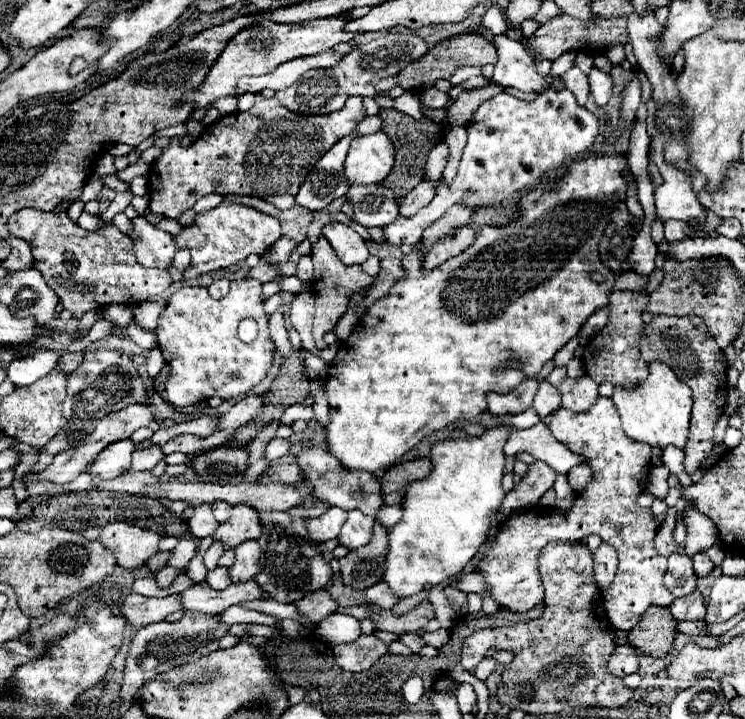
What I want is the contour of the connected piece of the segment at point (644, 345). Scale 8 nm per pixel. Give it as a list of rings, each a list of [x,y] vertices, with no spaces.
[[[654,316],[650,324],[644,326],[642,338],[640,338],[640,352],[646,362],[658,360],[668,364],[678,380],[688,384],[694,392],[694,408],[692,408],[692,420],[690,420],[690,438],[684,446],[686,452],[686,472],[692,474],[700,464],[710,456],[714,448],[714,428],[720,420],[720,414],[726,406],[728,396],[728,384],[726,384],[726,370],[728,364],[724,362],[722,350],[716,346],[716,340],[706,332],[704,322],[698,316]]]

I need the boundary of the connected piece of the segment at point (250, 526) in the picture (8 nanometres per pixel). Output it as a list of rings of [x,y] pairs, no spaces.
[[[234,506],[228,522],[220,524],[214,532],[216,540],[226,542],[230,548],[236,548],[240,542],[258,540],[262,536],[258,510],[252,506]]]

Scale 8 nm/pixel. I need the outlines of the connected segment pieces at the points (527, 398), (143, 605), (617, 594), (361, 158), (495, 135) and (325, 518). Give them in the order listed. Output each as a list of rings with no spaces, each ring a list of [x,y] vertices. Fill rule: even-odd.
[[[526,378],[516,390],[508,394],[487,394],[488,410],[495,415],[520,414],[532,406],[532,398],[538,390],[536,378]]]
[[[128,594],[122,602],[122,612],[126,612],[126,620],[132,628],[140,630],[148,624],[162,622],[168,614],[182,610],[180,594],[170,594],[164,598],[146,598],[140,594]]]
[[[600,396],[596,400],[596,404],[586,412],[572,412],[572,410],[560,408],[550,418],[550,430],[552,430],[554,438],[558,442],[562,442],[568,450],[572,450],[576,454],[582,454],[588,460],[588,466],[594,472],[594,480],[588,484],[588,488],[584,492],[576,494],[576,500],[574,500],[572,508],[566,510],[566,512],[556,512],[556,510],[548,510],[544,506],[536,506],[536,508],[530,508],[526,512],[516,512],[510,518],[506,518],[499,527],[492,550],[484,556],[484,560],[476,568],[484,572],[486,582],[490,586],[494,598],[500,602],[500,606],[504,606],[512,612],[528,612],[530,608],[538,606],[544,600],[542,578],[540,578],[540,572],[538,572],[538,554],[540,554],[540,550],[548,542],[554,542],[554,540],[584,542],[590,534],[596,534],[604,542],[608,542],[610,546],[616,548],[618,560],[620,560],[618,562],[618,575],[615,576],[608,590],[603,593],[604,611],[614,628],[628,632],[640,620],[640,616],[646,612],[648,606],[652,606],[652,604],[654,606],[668,606],[674,600],[674,596],[664,588],[664,582],[662,582],[664,572],[666,572],[666,558],[660,556],[654,550],[654,544],[652,544],[660,522],[652,514],[650,508],[640,508],[636,504],[636,498],[644,490],[642,478],[646,478],[648,470],[650,470],[652,446],[648,446],[644,442],[632,442],[632,438],[628,438],[624,434],[624,430],[620,426],[620,416],[616,414],[616,406],[614,406],[612,398],[604,398],[604,396]],[[488,556],[496,558],[494,564],[488,564]]]
[[[384,132],[358,136],[352,140],[344,178],[352,184],[374,184],[382,182],[394,164],[394,146]]]
[[[560,76],[554,78],[550,88],[546,92],[542,92],[532,102],[520,100],[520,98],[510,96],[506,92],[496,94],[494,98],[480,104],[480,108],[472,114],[470,124],[466,126],[468,128],[468,144],[464,148],[460,168],[458,168],[458,174],[452,180],[452,184],[446,184],[446,180],[440,178],[436,182],[436,196],[426,208],[422,208],[412,218],[396,218],[392,224],[384,226],[386,242],[392,244],[392,246],[402,246],[402,244],[414,246],[422,238],[422,232],[428,226],[432,226],[438,218],[442,218],[442,214],[446,214],[446,210],[454,204],[462,204],[462,206],[472,208],[472,210],[480,210],[480,208],[502,210],[504,200],[512,198],[516,192],[520,192],[524,188],[532,188],[534,184],[540,184],[540,180],[544,178],[546,172],[558,170],[566,162],[570,162],[570,160],[578,158],[582,152],[586,152],[598,136],[598,126],[600,126],[598,118],[588,108],[578,106],[576,96],[564,86]]]
[[[330,506],[320,518],[308,518],[308,520],[306,520],[308,536],[310,536],[314,542],[332,540],[332,538],[338,536],[344,520],[346,520],[346,512],[344,512],[342,508]]]

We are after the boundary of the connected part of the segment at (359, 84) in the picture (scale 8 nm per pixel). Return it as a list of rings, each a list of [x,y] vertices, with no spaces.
[[[388,32],[386,36],[380,36],[380,38],[372,40],[370,44],[354,48],[332,68],[308,70],[290,88],[276,92],[276,100],[280,102],[280,106],[284,106],[296,114],[304,114],[304,116],[330,114],[330,112],[340,110],[344,106],[346,98],[350,98],[350,96],[374,96],[378,80],[396,76],[408,64],[412,64],[420,56],[424,56],[426,50],[428,50],[428,44],[422,36],[416,36],[412,32],[406,32],[406,34]]]

